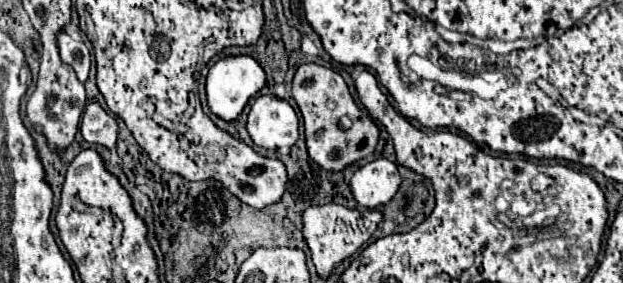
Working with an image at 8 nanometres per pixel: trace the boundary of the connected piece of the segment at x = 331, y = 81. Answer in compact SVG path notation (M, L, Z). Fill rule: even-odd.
M309 63L309 65L301 65L295 73L293 79L293 99L303 115L303 125L305 125L305 141L307 141L307 153L309 157L323 167L325 171L343 171L345 167L349 167L355 161L365 159L367 155L371 155L377 147L379 141L379 129L373 123L371 115L367 111L363 111L361 107L355 105L347 83L343 81L343 77L339 73L335 73L333 69Z

